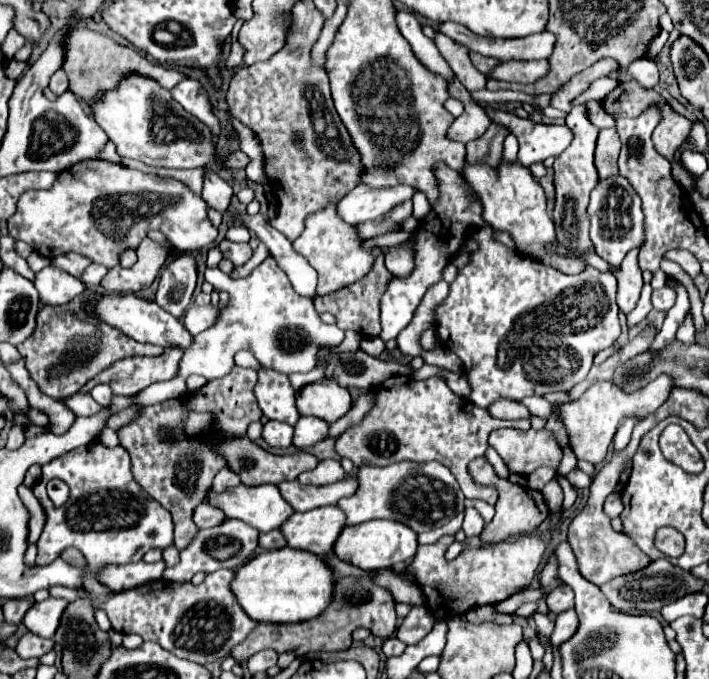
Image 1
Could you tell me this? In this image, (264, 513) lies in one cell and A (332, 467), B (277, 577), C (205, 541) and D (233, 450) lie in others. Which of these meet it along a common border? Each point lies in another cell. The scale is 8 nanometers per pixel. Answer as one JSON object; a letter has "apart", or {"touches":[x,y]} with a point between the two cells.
{"A":"apart","B":"apart","C":{"touches":[243,522]},"D":{"touches":[248,484]}}

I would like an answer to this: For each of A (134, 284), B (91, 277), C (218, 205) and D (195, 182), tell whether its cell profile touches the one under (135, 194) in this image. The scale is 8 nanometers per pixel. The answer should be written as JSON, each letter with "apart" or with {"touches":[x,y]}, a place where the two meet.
{"A":{"touches":[170,245]},"B":{"touches":[102,265]},"C":{"touches":[204,201]},"D":{"touches":[180,180]}}

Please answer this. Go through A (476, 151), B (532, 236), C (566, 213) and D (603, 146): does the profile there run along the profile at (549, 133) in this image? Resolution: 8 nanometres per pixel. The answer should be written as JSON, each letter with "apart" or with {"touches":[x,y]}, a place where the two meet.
{"A":{"touches":[502,124]},"B":{"touches":[522,164]},"C":{"touches":[571,139]},"D":"apart"}

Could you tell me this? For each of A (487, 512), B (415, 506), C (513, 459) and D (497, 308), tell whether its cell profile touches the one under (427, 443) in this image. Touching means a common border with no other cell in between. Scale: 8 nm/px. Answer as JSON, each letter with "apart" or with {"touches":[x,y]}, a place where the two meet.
{"A":{"touches":[480,499]},"B":{"touches":[420,462]},"C":{"touches":[506,427]},"D":{"touches":[477,406]}}

